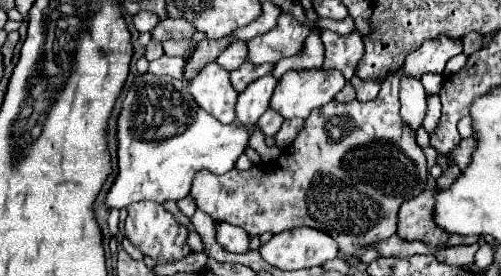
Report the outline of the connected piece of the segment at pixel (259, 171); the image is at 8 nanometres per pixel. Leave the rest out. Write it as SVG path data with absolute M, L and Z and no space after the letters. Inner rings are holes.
M435 38L427 40L415 52L407 54L405 64L399 72L391 74L381 82L381 92L373 102L361 104L359 100L339 104L329 102L321 108L315 108L309 118L305 118L303 128L295 136L293 144L281 152L281 156L269 164L259 164L251 170L229 170L227 174L211 174L209 170L199 170L193 178L191 196L199 210L207 212L217 222L229 222L241 226L251 236L263 232L285 232L301 226L309 226L329 234L339 244L339 254L349 258L357 256L375 242L381 242L397 232L397 212L405 200L415 198L427 186L427 166L423 150L417 146L411 130L403 126L399 118L399 84L403 74L421 78L423 74L443 74L449 58L457 56L463 50L461 40Z

